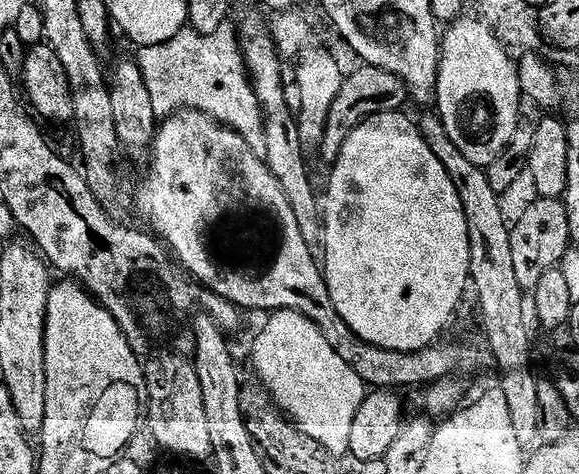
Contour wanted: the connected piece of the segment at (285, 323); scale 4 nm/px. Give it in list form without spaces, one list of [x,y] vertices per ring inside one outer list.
[[[274,312],[268,317],[270,319],[261,328],[257,341],[253,344],[253,368],[257,371],[256,379],[265,385],[265,389],[271,393],[282,413],[288,416],[294,424],[298,424],[308,436],[315,438],[329,451],[332,456],[341,458],[349,451],[351,442],[351,425],[355,422],[355,410],[365,401],[367,386],[339,358],[339,354],[331,348],[331,342],[317,328],[317,324],[308,320],[298,312]]]

